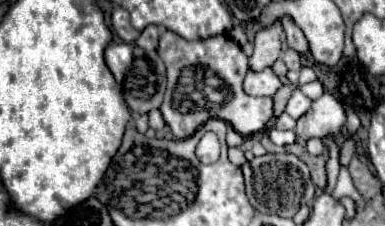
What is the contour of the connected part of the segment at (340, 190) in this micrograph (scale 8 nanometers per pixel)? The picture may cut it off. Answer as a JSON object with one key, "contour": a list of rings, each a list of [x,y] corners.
{"contour":[[[340,167],[340,175],[338,175],[338,183],[332,191],[334,197],[350,197],[358,209],[362,209],[366,205],[366,201],[362,199],[362,195],[358,193],[358,189],[350,183],[350,173],[346,167]]]}

